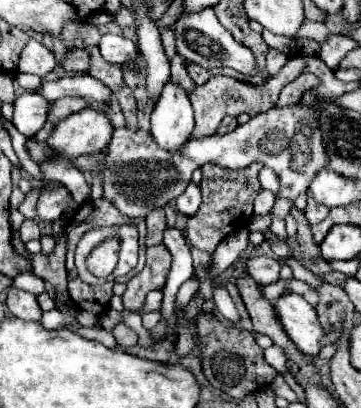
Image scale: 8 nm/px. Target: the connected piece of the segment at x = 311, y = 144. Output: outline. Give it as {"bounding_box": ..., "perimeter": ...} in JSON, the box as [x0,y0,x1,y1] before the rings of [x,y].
{"bounding_box":[72,102,328,220],"perimeter":[[[296,102],[282,108],[270,108],[254,116],[250,122],[238,126],[230,134],[190,138],[180,148],[180,154],[168,154],[168,150],[160,150],[148,130],[116,128],[106,152],[80,156],[76,162],[72,162],[72,166],[76,166],[80,172],[98,172],[102,170],[102,162],[104,198],[120,208],[120,214],[134,220],[146,218],[152,210],[164,208],[168,202],[176,200],[190,184],[192,172],[206,162],[220,164],[228,170],[240,170],[252,162],[262,162],[280,176],[280,198],[296,200],[298,194],[308,190],[308,182],[312,182],[312,178],[328,166],[328,152],[324,150],[316,108]]]}

